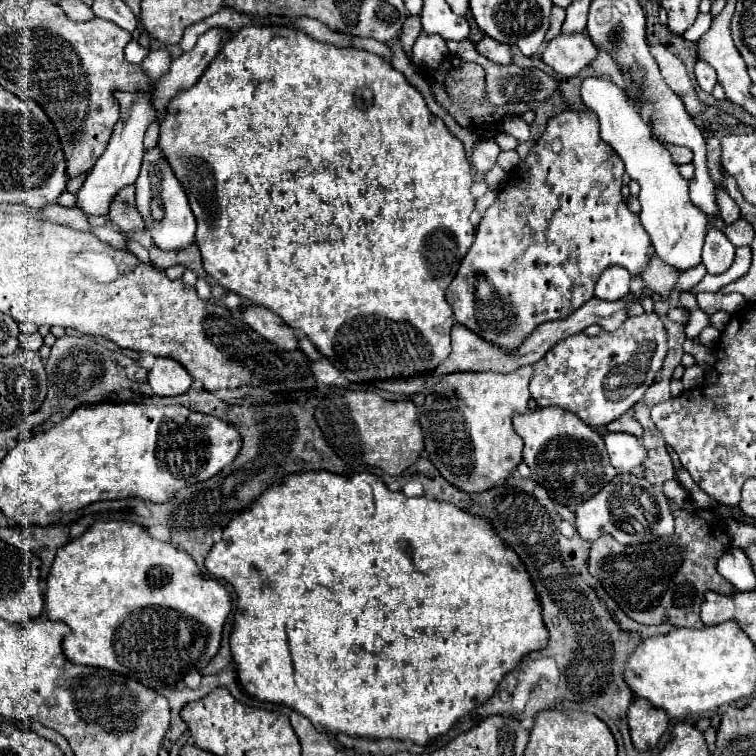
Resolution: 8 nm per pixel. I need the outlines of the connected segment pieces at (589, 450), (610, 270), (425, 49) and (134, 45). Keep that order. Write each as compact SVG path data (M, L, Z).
M536 408L526 414L514 414L514 428L524 440L522 454L530 466L530 476L546 488L552 500L570 510L576 510L584 500L598 494L616 476L602 436L572 412L564 412L562 408Z
M608 266L596 282L596 296L602 300L618 300L630 292L630 274L622 266Z
M422 32L418 36L418 40L414 42L412 60L420 68L436 68L442 62L444 56L448 56L446 40L442 36L438 36L438 34L430 36L430 34Z
M130 42L130 44L124 48L124 56L126 56L126 60L132 62L132 64L140 64L140 62L144 60L146 52L148 52L148 50L140 48L138 42Z

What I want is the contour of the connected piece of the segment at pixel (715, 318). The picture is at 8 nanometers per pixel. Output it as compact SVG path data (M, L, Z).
M716 310L716 312L712 312L712 314L708 314L708 318L710 318L710 326L714 326L716 330L724 330L724 326L728 324L728 312L724 312L724 310Z

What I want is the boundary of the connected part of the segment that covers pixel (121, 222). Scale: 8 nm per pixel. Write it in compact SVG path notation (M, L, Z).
M130 184L128 188L122 188L118 192L118 196L112 198L110 202L110 212L108 218L112 224L116 224L116 228L122 234L136 234L144 230L144 220L136 208L136 200L134 200L134 184Z

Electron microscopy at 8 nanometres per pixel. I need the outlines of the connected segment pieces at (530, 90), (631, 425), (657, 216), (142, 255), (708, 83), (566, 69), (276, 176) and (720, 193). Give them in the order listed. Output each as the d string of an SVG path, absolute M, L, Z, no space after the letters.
M462 40L462 42L450 42L450 52L460 56L460 58L466 58L470 62L476 62L484 68L486 72L486 100L492 104L492 106L504 106L504 104L518 104L518 102L536 102L536 100L546 100L550 96L550 92L554 92L558 88L558 82L544 74L542 70L538 68L518 68L516 64L510 64L510 66L500 66L500 64L494 64L492 60L486 60L486 56L478 54L476 50L476 44L470 42L470 40Z
M626 412L624 416L620 416L620 418L616 418L614 422L610 422L610 424L606 426L606 430L608 430L608 432L626 432L626 434L632 434L632 436L636 436L636 438L642 436L642 426L634 420L634 416L632 416L630 412Z
M586 78L582 82L582 100L600 118L600 136L622 158L626 172L640 184L638 200L642 204L640 220L652 238L654 252L677 271L687 270L700 264L708 218L690 204L688 180L678 174L678 166L672 162L662 142L652 138L648 122L640 116L638 106L626 96L626 92L606 78Z
M128 240L128 250L130 252L134 252L142 262L146 262L146 264L152 264L152 260L150 260L150 254L148 254L148 250L140 244L140 242L136 242L136 240Z
M698 60L698 62L696 62L694 74L696 74L698 86L700 86L704 92L712 92L712 90L714 90L714 86L718 84L714 68L710 68L710 64L706 64L706 62L702 62L702 60Z
M584 34L578 36L556 36L548 42L542 52L542 60L566 78L578 76L598 56L592 40Z
M246 26L244 30L232 34L220 48L218 56L214 62L210 62L210 66L204 70L204 74L198 78L198 82L192 88L186 88L182 92L178 92L168 108L166 114L162 118L160 124L160 140L158 146L166 158L166 162L170 164L172 172L176 174L178 182L182 184L188 200L190 200L190 208L196 216L198 222L198 230L196 230L196 244L202 252L202 262L204 262L204 270L224 288L240 294L242 298L250 300L250 304L258 304L264 306L268 310L272 310L274 314L278 314L290 328L302 330L314 344L316 348L330 360L334 362L334 366L346 374L358 374L358 382L378 382L378 380L392 380L392 378L412 378L412 376L426 376L430 374L442 360L446 360L446 356L450 354L450 328L454 324L452 318L452 308L446 302L446 290L452 282L452 276L458 272L458 266L462 262L462 258L466 256L466 252L470 250L475 240L475 227L470 222L470 214L472 214L475 204L474 196L470 192L472 186L472 176L470 176L470 164L466 160L466 152L464 152L464 144L462 140L458 140L454 134L448 132L448 128L444 126L444 122L434 116L422 94L408 84L408 80L404 78L402 72L398 72L390 62L386 62L384 58L370 54L370 52L362 52L362 50L354 50L354 48L338 48L334 44L324 44L324 42L316 42L312 38L308 38L306 34L286 28L286 26Z
M716 186L716 206L718 206L718 214L720 218L726 222L726 224L732 224L740 218L740 208L738 204L730 198L730 194L722 188L722 186Z

